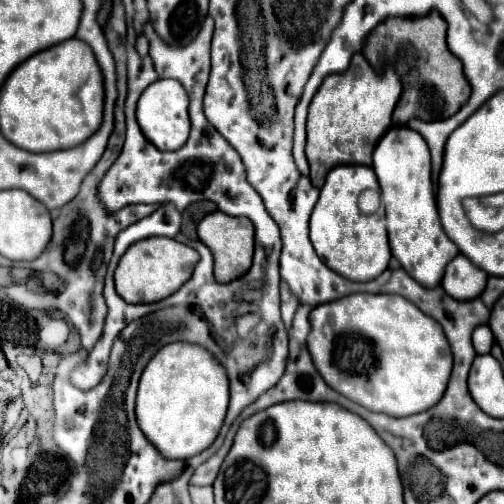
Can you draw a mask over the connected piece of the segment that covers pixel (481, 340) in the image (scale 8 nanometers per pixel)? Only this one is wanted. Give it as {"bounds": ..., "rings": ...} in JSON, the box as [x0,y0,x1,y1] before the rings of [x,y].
{"bounds":[472,325,494,355],"rings":[[[480,325],[474,329],[474,335],[472,335],[472,341],[474,341],[474,349],[476,353],[484,355],[484,353],[490,353],[492,349],[492,343],[494,343],[494,333],[488,325]]]}

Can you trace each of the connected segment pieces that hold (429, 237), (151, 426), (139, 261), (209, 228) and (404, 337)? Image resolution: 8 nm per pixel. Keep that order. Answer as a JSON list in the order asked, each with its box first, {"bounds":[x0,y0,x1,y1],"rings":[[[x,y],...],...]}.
[{"bounds":[372,125,460,287],"rings":[[[406,125],[390,127],[374,151],[372,167],[378,175],[378,183],[382,189],[382,203],[386,207],[386,221],[388,221],[386,227],[388,227],[392,255],[400,261],[400,265],[410,277],[416,277],[416,281],[428,287],[440,285],[444,267],[460,251],[448,239],[440,223],[434,187],[432,187],[430,149],[424,137]]]},{"bounds":[136,341,230,459],"rings":[[[176,341],[164,345],[146,365],[136,417],[144,435],[168,459],[190,459],[208,449],[224,423],[230,401],[230,381],[224,365],[202,345]]]},{"bounds":[114,237,200,303],"rings":[[[170,237],[142,239],[130,245],[128,251],[122,255],[114,273],[116,291],[128,303],[156,303],[176,293],[192,277],[192,271],[198,261],[200,261],[198,251],[184,243],[178,243],[176,239]]]},{"bounds":[198,211,254,283],"rings":[[[214,211],[198,223],[198,237],[204,245],[210,247],[214,255],[216,281],[230,283],[250,269],[254,255],[254,225],[248,217],[230,217],[222,211]]]},{"bounds":[308,293,452,417],"rings":[[[354,293],[312,309],[308,347],[324,381],[370,411],[408,417],[434,407],[446,391],[452,351],[444,331],[400,295]]]}]

